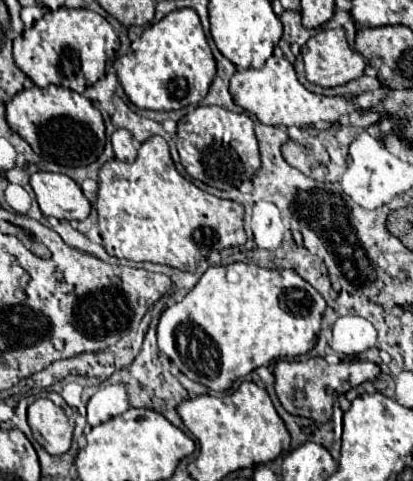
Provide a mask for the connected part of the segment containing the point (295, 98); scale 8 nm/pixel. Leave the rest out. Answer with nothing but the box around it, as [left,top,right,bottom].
[230,57,366,127]

